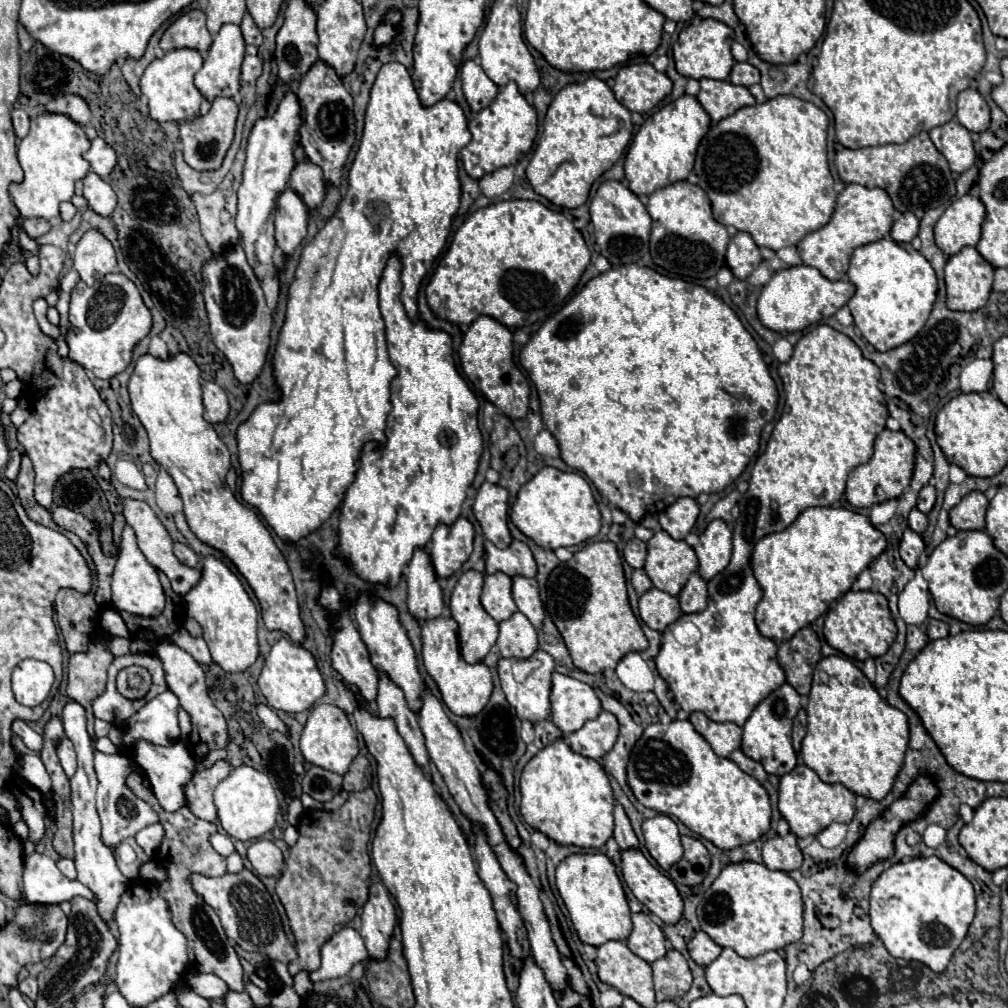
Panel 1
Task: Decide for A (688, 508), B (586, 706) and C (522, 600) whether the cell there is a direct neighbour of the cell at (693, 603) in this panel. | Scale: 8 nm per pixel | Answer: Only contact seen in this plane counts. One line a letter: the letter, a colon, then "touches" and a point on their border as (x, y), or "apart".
A: apart
B: apart
C: apart

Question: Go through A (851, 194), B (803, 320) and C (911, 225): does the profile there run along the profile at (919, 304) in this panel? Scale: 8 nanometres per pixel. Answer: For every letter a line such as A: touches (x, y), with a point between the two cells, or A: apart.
A: touches (858, 247)
B: touches (853, 292)
C: touches (898, 241)

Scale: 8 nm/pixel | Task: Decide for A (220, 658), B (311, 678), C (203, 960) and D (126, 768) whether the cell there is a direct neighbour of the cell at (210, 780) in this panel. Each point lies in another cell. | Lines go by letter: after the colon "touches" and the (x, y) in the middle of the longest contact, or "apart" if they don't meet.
A: apart
B: apart
C: touches (198, 817)
D: apart

